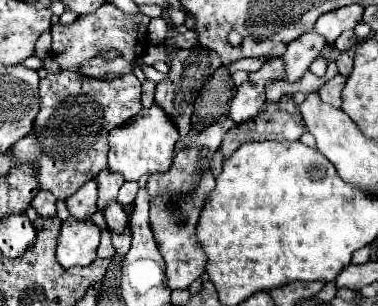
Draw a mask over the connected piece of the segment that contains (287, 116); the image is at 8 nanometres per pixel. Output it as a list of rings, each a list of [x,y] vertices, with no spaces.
[[[285,94],[279,98],[279,102],[265,102],[263,106],[269,106],[269,110],[263,110],[255,118],[241,122],[239,126],[231,128],[221,144],[221,154],[227,158],[233,154],[235,148],[243,142],[253,140],[287,140],[295,142],[307,132],[303,116],[299,114],[299,106],[293,102],[293,94]]]

